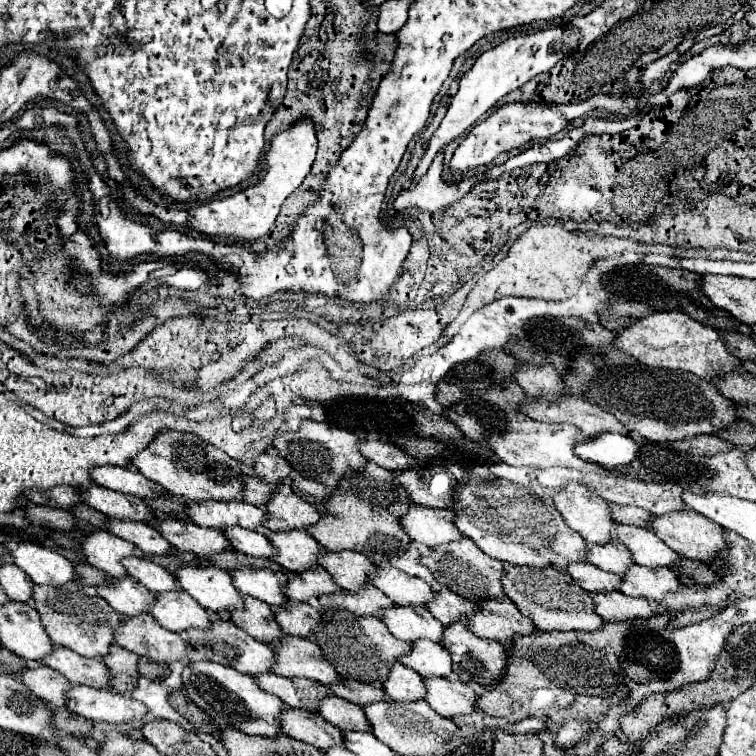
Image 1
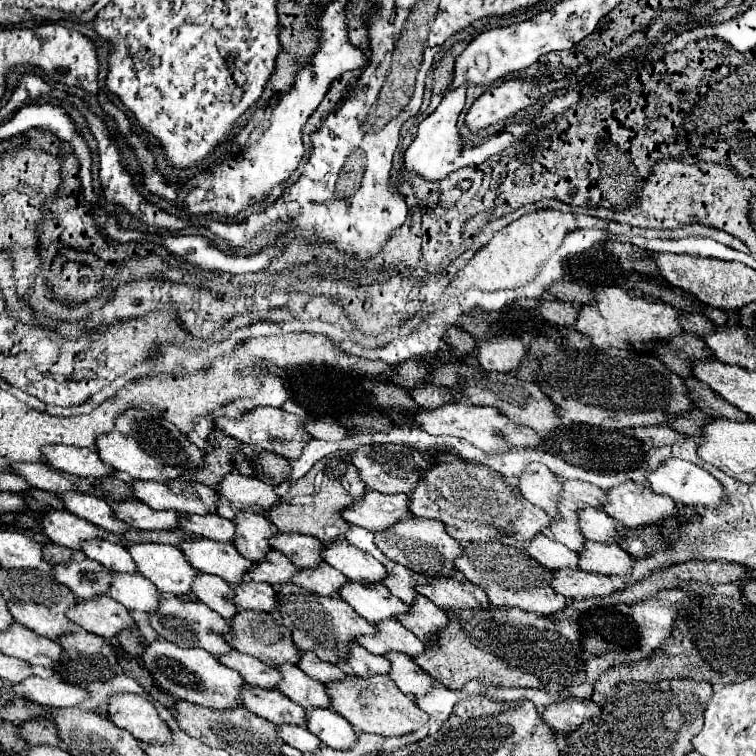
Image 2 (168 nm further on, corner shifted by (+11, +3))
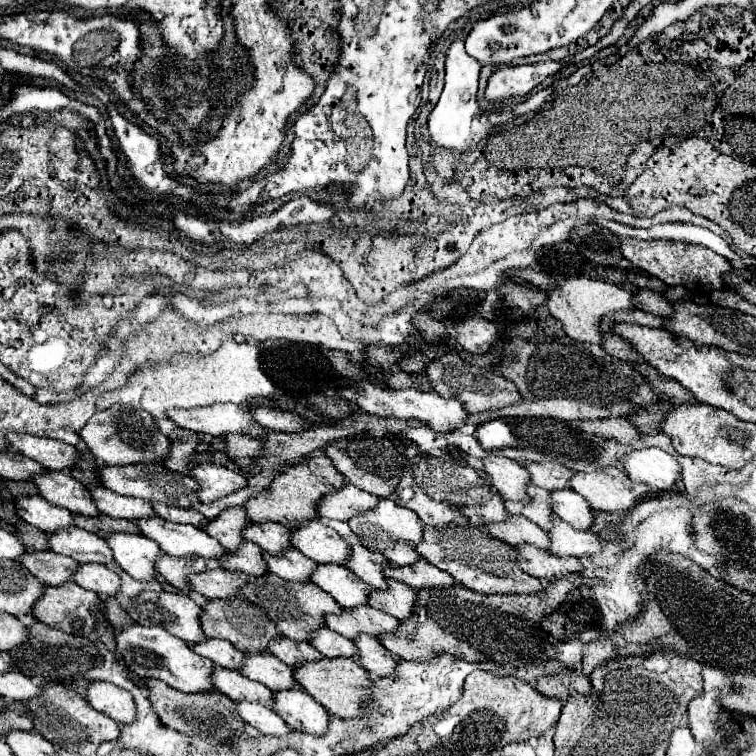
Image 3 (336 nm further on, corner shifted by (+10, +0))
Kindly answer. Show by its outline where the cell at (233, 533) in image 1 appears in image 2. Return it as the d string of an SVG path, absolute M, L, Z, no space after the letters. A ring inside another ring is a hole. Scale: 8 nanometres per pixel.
M183 514L179 518L179 528L191 534L199 534L205 538L213 538L219 542L233 542L233 534L235 534L235 526L231 520L225 520L217 514Z

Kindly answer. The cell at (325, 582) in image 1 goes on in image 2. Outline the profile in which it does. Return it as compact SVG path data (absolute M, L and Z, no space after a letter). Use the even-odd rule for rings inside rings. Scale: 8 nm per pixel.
M273 550L265 556L265 560L253 564L253 568L249 570L249 576L255 582L267 582L271 586L277 586L277 584L289 582L293 572L297 570L299 568L285 554L281 554L279 550Z

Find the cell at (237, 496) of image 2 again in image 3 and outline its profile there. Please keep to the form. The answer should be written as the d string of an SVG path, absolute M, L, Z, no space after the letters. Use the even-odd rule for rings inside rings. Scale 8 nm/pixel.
M212 463L196 465L192 469L192 477L200 483L198 497L206 505L246 487L246 477L240 471L230 471L222 465L212 465Z

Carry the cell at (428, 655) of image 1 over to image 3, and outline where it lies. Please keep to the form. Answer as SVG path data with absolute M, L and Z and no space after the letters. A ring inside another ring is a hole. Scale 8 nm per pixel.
M370 605L356 607L356 609L344 609L342 615L328 615L326 625L340 633L346 639L356 639L356 635L372 635L380 639L382 635L396 633L400 621L394 619L392 615L386 615L382 611L376 611Z

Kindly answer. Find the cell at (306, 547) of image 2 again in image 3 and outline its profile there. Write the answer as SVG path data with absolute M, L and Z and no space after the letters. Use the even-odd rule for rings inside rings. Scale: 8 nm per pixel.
M252 523L244 529L244 539L262 547L264 553L282 555L282 551L290 549L290 529L278 523Z

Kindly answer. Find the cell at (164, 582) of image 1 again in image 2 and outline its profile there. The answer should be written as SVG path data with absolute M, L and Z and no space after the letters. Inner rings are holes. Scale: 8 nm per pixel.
M101 538L85 540L85 542L81 542L81 552L87 558L99 562L101 566L105 566L109 570L137 572L135 564L133 564L133 558L125 552L125 548L119 546L119 544L113 544L109 540L101 540Z

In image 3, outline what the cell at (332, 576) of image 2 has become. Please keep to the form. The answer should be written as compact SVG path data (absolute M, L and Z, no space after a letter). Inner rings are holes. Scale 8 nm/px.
M288 549L280 557L272 557L266 553L264 559L272 573L292 583L310 583L310 575L314 573L314 567L318 567L310 557L302 555L298 549Z

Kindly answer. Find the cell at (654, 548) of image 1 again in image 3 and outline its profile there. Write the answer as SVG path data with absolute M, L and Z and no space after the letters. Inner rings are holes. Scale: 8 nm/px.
M572 489L554 491L552 509L562 521L566 521L578 531L590 531L594 527L592 507L586 503L586 499L582 499L582 495L574 493Z

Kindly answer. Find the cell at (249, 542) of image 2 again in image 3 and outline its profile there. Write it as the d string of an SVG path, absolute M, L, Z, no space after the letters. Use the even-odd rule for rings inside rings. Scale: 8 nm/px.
M230 507L206 525L206 533L212 535L214 539L218 539L222 543L222 547L226 547L228 551L238 551L238 547L244 543L242 531L250 523L252 521L248 519L248 515L242 507Z

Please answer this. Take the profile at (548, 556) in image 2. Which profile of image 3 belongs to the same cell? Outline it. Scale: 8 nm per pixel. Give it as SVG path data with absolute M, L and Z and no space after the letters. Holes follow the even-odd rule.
M512 515L506 523L490 523L486 529L492 537L506 541L512 547L520 547L520 543L530 543L540 551L550 551L550 537L536 523L530 523L522 515Z

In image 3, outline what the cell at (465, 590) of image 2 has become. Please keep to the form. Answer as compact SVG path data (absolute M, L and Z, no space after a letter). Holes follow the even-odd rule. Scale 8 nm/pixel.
M420 559L414 565L406 565L406 567L390 567L386 571L386 575L390 579L406 583L412 589L430 589L430 587L456 585L452 575L448 575L446 571L440 571L438 567L430 565L426 559Z

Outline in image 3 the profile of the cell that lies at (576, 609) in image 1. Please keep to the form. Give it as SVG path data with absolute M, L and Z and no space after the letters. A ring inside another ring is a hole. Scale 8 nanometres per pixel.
M426 527L424 541L416 549L426 561L442 571L448 571L456 579L456 583L470 587L472 591L478 591L482 595L534 595L544 591L542 581L526 575L518 567L516 549L502 543L500 539L494 539L482 527Z

